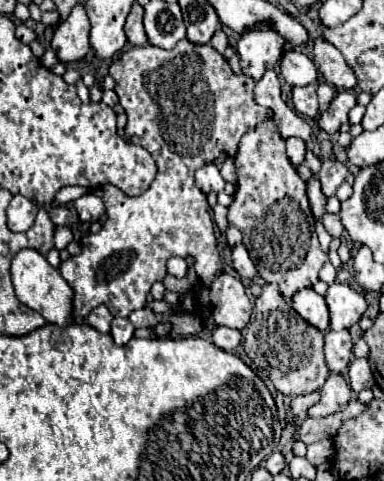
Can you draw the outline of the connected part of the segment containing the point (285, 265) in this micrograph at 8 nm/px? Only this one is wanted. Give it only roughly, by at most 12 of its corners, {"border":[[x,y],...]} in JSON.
{"border":[[273,117],[241,137],[227,219],[291,301],[319,281],[305,183]]}

